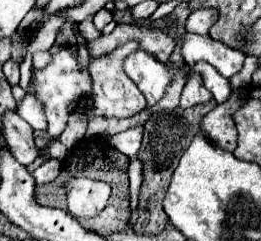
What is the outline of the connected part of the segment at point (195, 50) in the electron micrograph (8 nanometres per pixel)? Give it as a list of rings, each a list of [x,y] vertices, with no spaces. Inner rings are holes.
[[[183,33],[183,59],[187,65],[197,61],[211,63],[225,79],[237,75],[245,63],[245,53],[211,39],[209,35]]]

